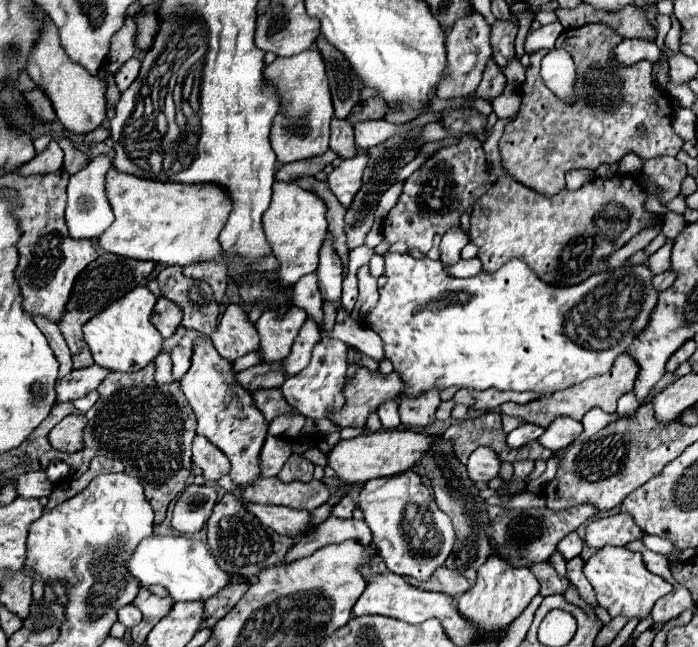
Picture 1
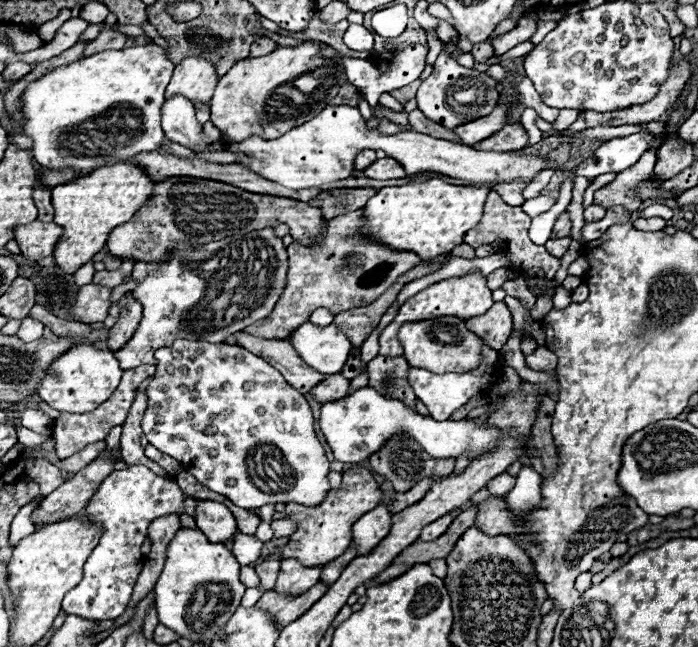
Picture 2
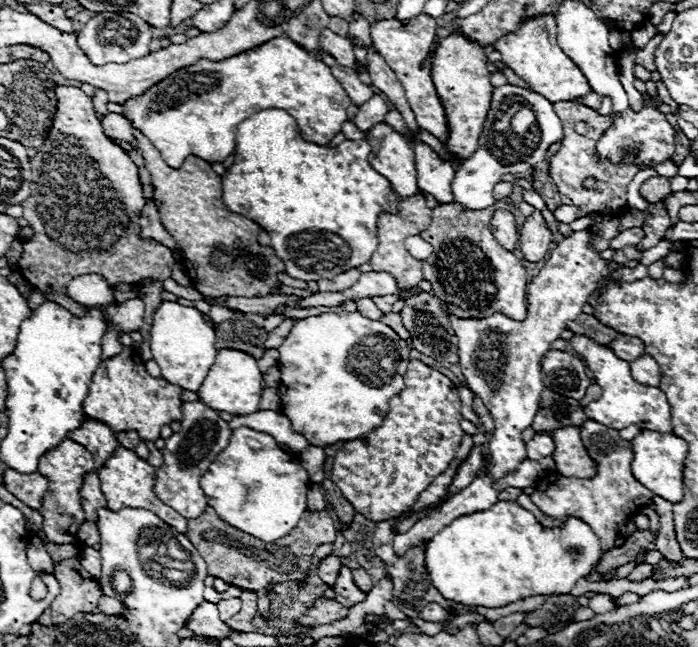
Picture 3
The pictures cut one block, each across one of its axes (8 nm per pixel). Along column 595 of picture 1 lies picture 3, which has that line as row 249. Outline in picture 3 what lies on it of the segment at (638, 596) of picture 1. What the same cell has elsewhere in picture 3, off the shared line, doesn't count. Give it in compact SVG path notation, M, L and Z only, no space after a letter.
M590 230L574 232L550 252L546 266L528 284L528 318L524 322L512 320L504 314L478 320L458 318L448 312L452 328L456 330L460 368L466 384L482 398L496 424L488 440L488 472L494 478L502 478L510 470L516 470L520 460L526 458L522 430L532 426L544 390L540 358L550 350L550 344L560 332L566 330L566 324L582 312L582 304L586 304L588 296L598 288L602 276L608 274L600 252L588 246L588 234Z

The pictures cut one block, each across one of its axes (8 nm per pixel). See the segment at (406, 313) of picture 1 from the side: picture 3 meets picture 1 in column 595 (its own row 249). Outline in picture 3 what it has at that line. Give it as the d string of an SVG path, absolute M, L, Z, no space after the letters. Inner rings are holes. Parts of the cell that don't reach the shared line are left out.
M262 110L262 112L254 114L252 118L246 118L244 122L240 122L238 128L236 128L236 154L234 154L234 164L232 164L230 170L226 170L226 176L222 176L224 204L228 206L228 210L250 218L252 222L260 224L266 232L270 232L270 236L272 236L272 244L270 244L270 246L276 250L278 258L286 264L288 276L292 276L292 278L296 278L296 280L304 280L304 282L310 282L310 280L314 280L314 282L318 282L318 280L330 280L330 278L334 278L334 276L338 276L338 274L342 274L342 272L346 272L346 270L350 270L350 268L358 268L360 264L370 262L372 254L374 254L376 248L378 248L378 236L376 236L376 220L378 220L378 214L380 214L380 212L392 212L392 214L398 212L400 196L392 190L390 182L370 166L370 162L368 162L370 152L372 152L372 148L370 148L370 144L368 144L366 140L344 140L344 142L342 142L340 146L336 146L336 148L328 148L328 146L318 146L318 144L306 142L306 140L300 138L300 132L298 132L298 126L296 126L294 118L288 116L284 110ZM300 232L332 232L332 234L340 236L340 238L348 244L348 248L350 248L350 250L348 250L348 256L342 256L340 260L330 262L330 266L312 266L312 268L306 266L306 268L300 268L300 266L292 260L292 256L290 256L290 252L288 252L288 240L290 240L290 236L300 234Z

